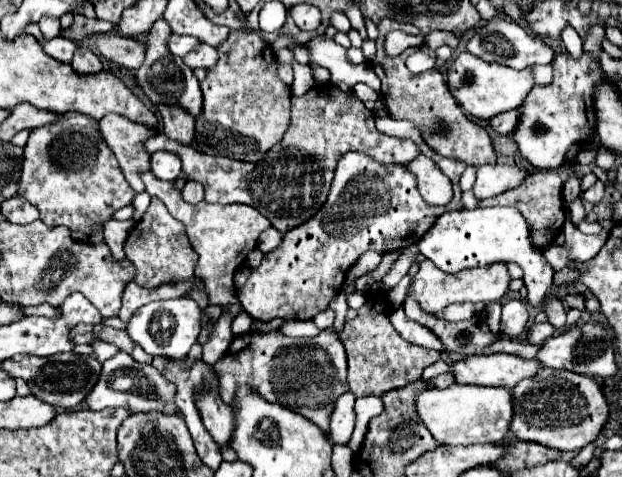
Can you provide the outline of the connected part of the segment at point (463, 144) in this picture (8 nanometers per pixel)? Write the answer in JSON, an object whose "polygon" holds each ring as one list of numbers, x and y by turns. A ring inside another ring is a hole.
{"polygon":[[388,17,380,19,380,23,378,23,378,31,380,31,380,35,376,39,378,51,376,51,376,57,370,61,370,65,382,81,382,95,386,99,390,117,392,119,406,119,406,121,414,123,420,129,420,135,426,141,426,145,442,157,458,159,458,161,464,161,466,165,472,165,472,167,494,165,496,163,496,151,494,151,494,145,492,145,488,131,484,127,476,125,474,121,470,121,462,113,462,109,456,105,454,97,450,97,450,91,448,91,448,85,446,85,442,73,438,69,430,69,430,71,424,71,420,75,414,75,414,73,408,71,408,67,406,67,408,55,422,51,422,49,428,49,428,45,422,43,420,47,410,47,400,57,394,57,394,59,390,59,384,53,384,45,382,45,384,35,392,29,402,29,406,33,420,33,420,29,416,29,414,25,398,23,398,21,388,19]]}

